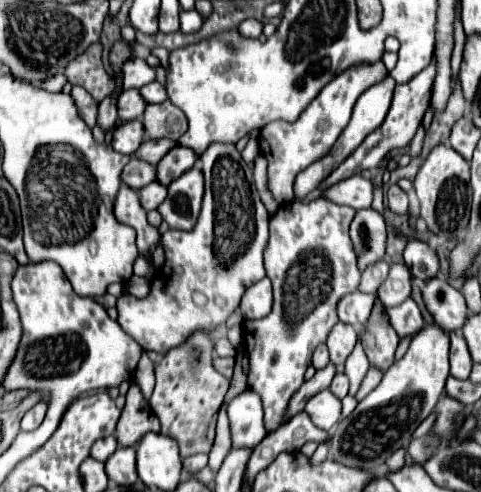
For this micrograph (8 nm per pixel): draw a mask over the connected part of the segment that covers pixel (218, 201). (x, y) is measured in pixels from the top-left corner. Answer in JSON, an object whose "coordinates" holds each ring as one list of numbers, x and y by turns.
{"coordinates":[[212,144,202,156,202,172,204,172,204,198,202,198,202,210,196,220,196,226,190,232,182,230,168,230,160,236,160,246,164,248,166,262,150,284,150,296,146,298,118,298,118,322,124,328,126,334,130,334,142,348,154,350,158,354,166,354,172,348,178,348,184,344,184,340,202,330,202,332,214,332,226,318,236,310,240,304,242,292,262,276,264,264,262,264,262,248,266,248,266,236,268,236,268,212,258,196,258,190,252,180,252,168,242,162,240,152,234,144]]}

